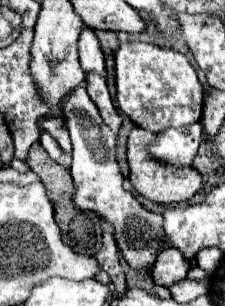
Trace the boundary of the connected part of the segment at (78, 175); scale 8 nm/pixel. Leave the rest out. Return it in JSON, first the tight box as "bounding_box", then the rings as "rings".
{"bounding_box":[61,86,163,266],"rings":[[[83,86],[71,90],[63,98],[61,106],[65,116],[65,126],[71,134],[71,144],[73,144],[71,176],[75,182],[75,196],[73,196],[75,206],[83,210],[91,210],[113,224],[117,246],[131,266],[145,266],[155,262],[159,254],[157,242],[161,242],[163,238],[161,214],[145,210],[133,198],[131,192],[123,190],[123,176],[115,160],[115,134],[109,130],[107,124],[103,124],[97,106],[87,96],[87,90]]]}

